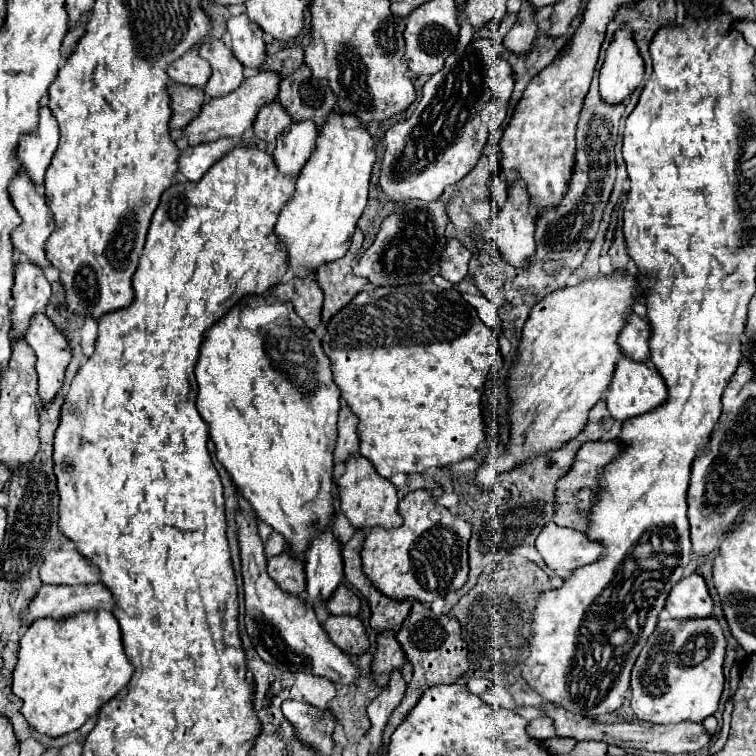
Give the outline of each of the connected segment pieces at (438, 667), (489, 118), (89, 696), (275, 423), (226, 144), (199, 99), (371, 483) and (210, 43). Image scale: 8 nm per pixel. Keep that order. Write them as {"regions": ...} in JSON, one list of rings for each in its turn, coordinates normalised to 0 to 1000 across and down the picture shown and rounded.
{"regions":[[[[552,796],[546,799],[544,812],[533,823],[533,831],[525,836],[525,849],[530,852],[541,878],[546,881],[546,897],[538,905],[530,931],[515,947],[515,955],[507,966],[507,981],[515,981],[517,968],[528,960],[528,955],[533,955],[533,947],[538,947],[538,942],[552,931],[560,913],[565,913],[567,907],[575,907],[575,905],[602,902],[620,886],[618,857],[615,857],[615,849],[607,836],[607,823],[602,823],[602,820],[597,820],[597,815],[586,815],[586,812],[573,815],[567,802],[562,802],[562,799],[552,799]]],[[[631,50],[615,66],[599,69],[557,122],[546,151],[509,175],[509,209],[501,246],[517,267],[578,265],[591,246],[604,243],[631,217],[644,180],[671,151],[679,95],[649,53]]],[[[142,807],[104,810],[89,820],[49,820],[36,831],[25,849],[25,870],[17,889],[17,918],[28,926],[28,944],[52,971],[75,976],[104,966],[131,937],[144,929],[176,892],[176,881],[160,852],[160,833],[152,815]]],[[[321,392],[306,413],[300,413],[282,434],[271,437],[266,460],[263,460],[263,476],[258,484],[258,497],[263,508],[263,524],[261,524],[261,542],[266,553],[276,563],[279,582],[287,593],[287,606],[298,616],[298,622],[306,627],[308,640],[319,648],[321,659],[335,669],[343,688],[356,693],[364,704],[374,706],[382,717],[382,728],[388,735],[401,738],[401,725],[406,725],[406,714],[411,714],[411,688],[427,688],[427,693],[438,693],[440,688],[440,608],[438,608],[438,593],[443,593],[443,566],[446,566],[446,545],[448,545],[448,513],[443,513],[443,505],[438,503],[438,479],[425,466],[425,452],[403,431],[403,426],[390,415],[382,397],[369,397],[366,392]]],[[[306,183],[287,185],[287,188],[274,188],[274,190],[263,190],[263,193],[250,193],[250,196],[239,198],[239,204],[234,209],[234,217],[237,217],[234,228],[242,230],[250,241],[263,241],[266,233],[292,206],[298,206],[298,201],[303,201],[311,193],[313,190]]],[[[224,111],[221,114],[224,130],[226,130],[226,172],[239,172],[247,167],[269,140],[271,122],[266,116],[247,116],[242,111]]],[[[470,603],[470,608],[459,611],[459,622],[451,630],[451,635],[446,635],[446,646],[448,646],[448,664],[451,664],[451,677],[462,685],[464,696],[470,696],[472,701],[491,701],[491,698],[528,698],[530,693],[530,683],[525,677],[525,667],[528,667],[528,656],[525,656],[525,646],[504,632],[501,627],[496,627],[496,619],[491,619],[488,608],[480,608],[480,603]]],[[[274,53],[263,63],[263,74],[279,85],[279,103],[271,122],[279,130],[308,122],[321,108],[321,85],[308,74],[306,63],[295,53]]]]}

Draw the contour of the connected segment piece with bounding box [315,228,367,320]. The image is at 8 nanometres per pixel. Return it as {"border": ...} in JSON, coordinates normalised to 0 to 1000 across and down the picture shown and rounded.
{"border":[[[472,302],[459,336],[417,357],[417,370],[430,389],[427,423],[438,421],[448,407],[454,407],[454,402],[464,399],[467,392],[485,378],[485,368],[470,365],[464,354],[464,347],[472,341],[478,323],[480,323],[480,307]]]}

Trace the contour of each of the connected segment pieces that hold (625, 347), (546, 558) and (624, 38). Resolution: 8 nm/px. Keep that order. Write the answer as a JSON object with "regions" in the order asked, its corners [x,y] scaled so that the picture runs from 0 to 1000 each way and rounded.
{"regions":[[[[835,413],[816,447],[824,471],[843,476],[843,479],[856,479],[858,476],[858,444],[861,444],[858,429],[851,421],[845,421],[840,413]]],[[[724,690],[718,696],[708,725],[713,728],[718,743],[734,757],[755,757],[766,749],[782,746],[798,730],[795,720],[776,717],[774,704],[742,698],[731,690]]],[[[824,34],[806,58],[800,85],[792,98],[792,124],[800,138],[821,138],[837,124],[853,101],[853,85],[835,48]]]]}

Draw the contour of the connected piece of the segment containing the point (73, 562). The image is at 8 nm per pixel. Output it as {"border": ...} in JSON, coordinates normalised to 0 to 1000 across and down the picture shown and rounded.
{"border":[[[89,714],[78,726],[60,735],[52,754],[52,765],[57,772],[126,772],[131,770],[131,757],[126,757],[126,751],[120,751],[120,746],[115,746],[115,741],[104,735],[99,718]]]}

